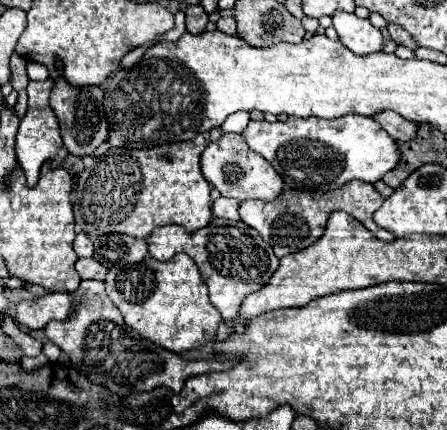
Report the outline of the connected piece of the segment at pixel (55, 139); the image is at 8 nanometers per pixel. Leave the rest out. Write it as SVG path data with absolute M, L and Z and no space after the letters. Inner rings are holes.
M47 78L45 82L29 82L27 94L29 94L29 108L25 118L19 124L17 132L17 162L21 170L25 172L27 184L35 186L39 180L39 168L45 160L55 160L55 158L65 158L69 152L63 148L61 136L59 136L59 124L55 124L55 114L51 112L49 106L49 94L53 88L53 78Z

